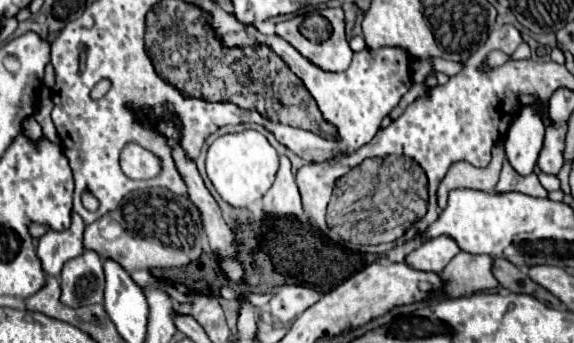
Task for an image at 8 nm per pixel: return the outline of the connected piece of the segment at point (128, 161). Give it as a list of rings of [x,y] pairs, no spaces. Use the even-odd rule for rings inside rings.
[[[128,144],[122,150],[120,166],[122,166],[124,174],[134,180],[148,180],[148,178],[158,176],[158,172],[160,172],[160,160],[138,144]]]

